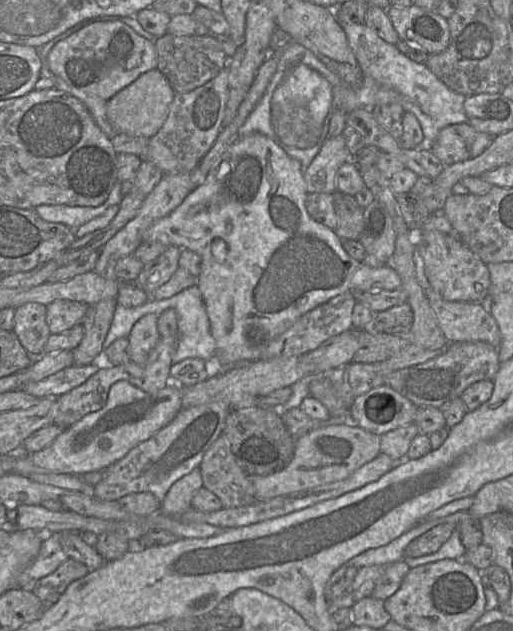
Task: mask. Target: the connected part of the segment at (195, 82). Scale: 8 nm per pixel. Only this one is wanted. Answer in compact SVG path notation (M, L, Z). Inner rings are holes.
M166 33L156 39L155 47L156 68L166 77L175 93L187 93L204 85L226 66L228 58L213 34L175 36Z

